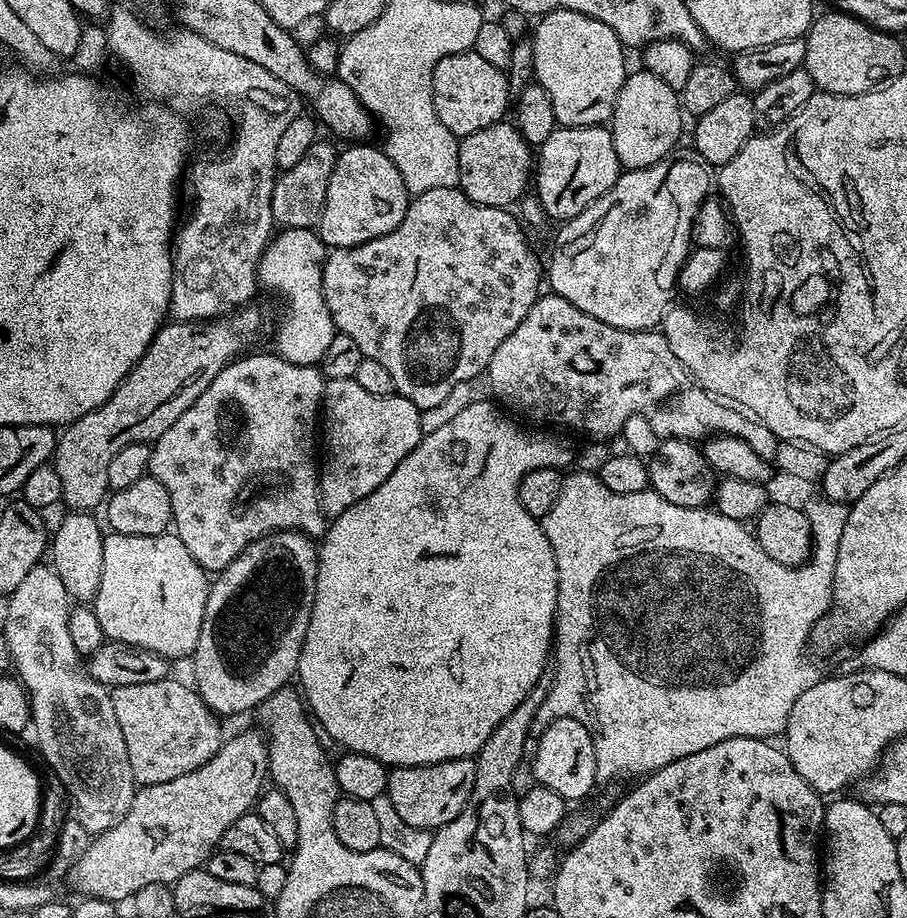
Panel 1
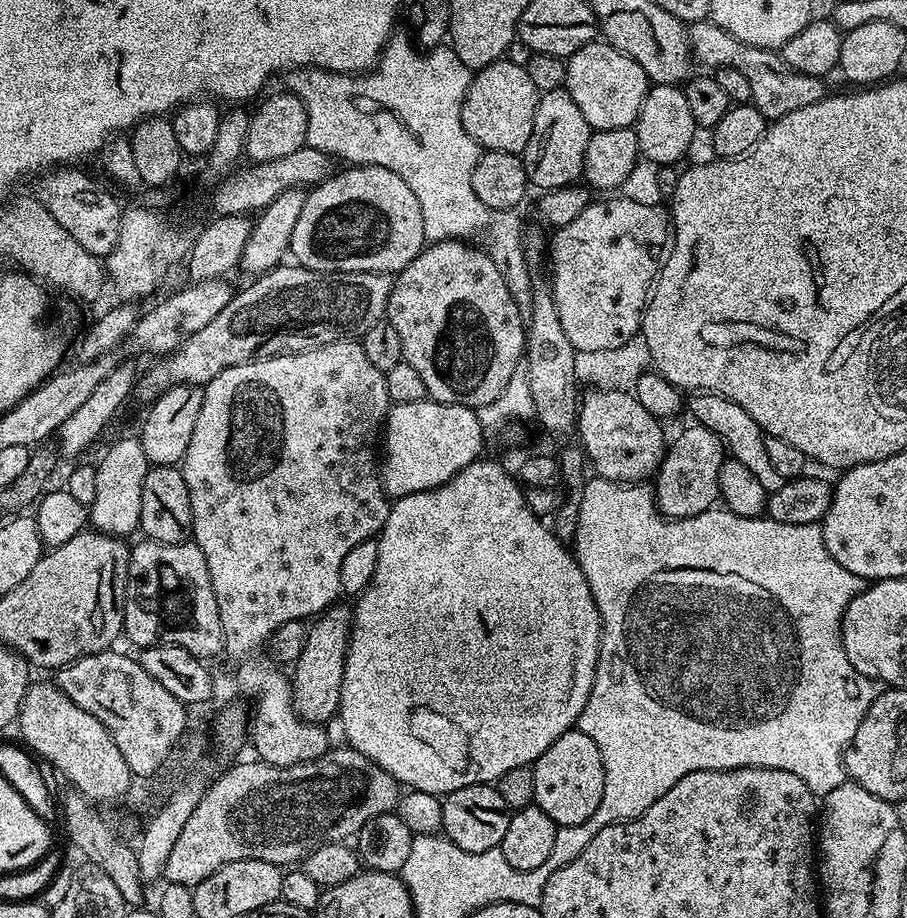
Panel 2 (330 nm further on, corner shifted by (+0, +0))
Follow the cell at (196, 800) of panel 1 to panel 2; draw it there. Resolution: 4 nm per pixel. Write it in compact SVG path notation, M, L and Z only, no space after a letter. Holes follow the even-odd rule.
M337 602L331 608L319 613L308 624L306 646L298 654L296 663L290 672L292 681L292 705L298 715L311 724L327 725L327 720L340 711L342 696L342 674L346 666L348 639L352 633L354 612L344 602Z

